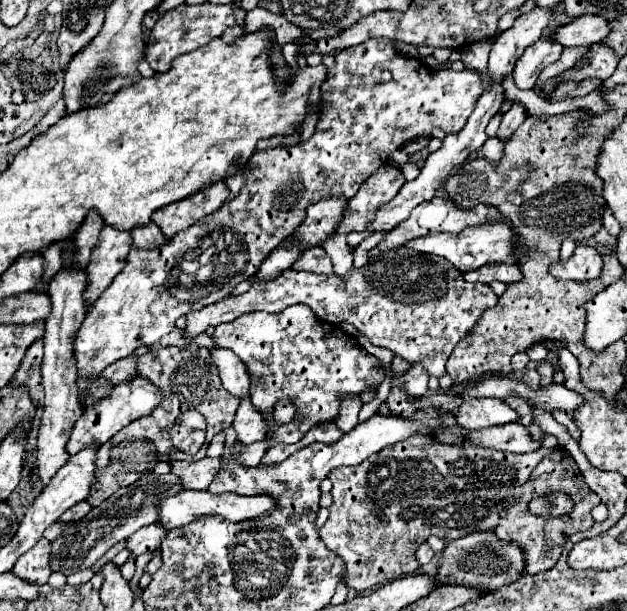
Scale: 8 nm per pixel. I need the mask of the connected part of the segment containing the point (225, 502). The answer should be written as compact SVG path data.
M184 490L176 496L166 498L164 502L160 502L160 518L158 522L162 526L172 528L180 528L186 526L202 516L222 516L230 522L244 522L244 520L252 520L264 514L272 514L276 510L276 498L270 498L266 494L260 496L240 496L234 492L224 492L224 494L210 494L210 492L196 492L196 490Z

